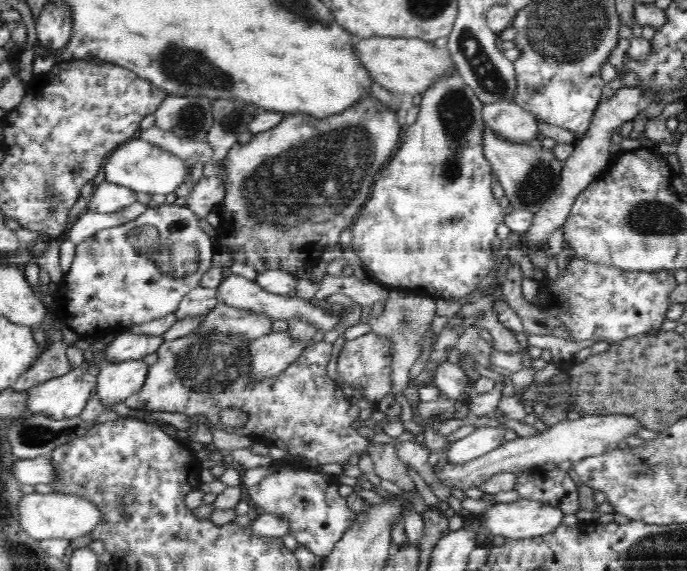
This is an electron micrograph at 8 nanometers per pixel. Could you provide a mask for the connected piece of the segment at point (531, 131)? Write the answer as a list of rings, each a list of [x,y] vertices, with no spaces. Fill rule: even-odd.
[[[499,98],[483,103],[481,113],[483,122],[506,135],[506,139],[523,141],[539,134],[537,120],[514,100]]]

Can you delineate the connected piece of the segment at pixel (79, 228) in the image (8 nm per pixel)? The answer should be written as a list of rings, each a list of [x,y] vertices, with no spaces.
[[[136,201],[134,204],[130,204],[130,206],[126,206],[116,212],[101,213],[88,209],[67,230],[69,239],[78,244],[86,240],[86,238],[90,238],[96,231],[140,216],[146,208],[148,208],[148,205]]]

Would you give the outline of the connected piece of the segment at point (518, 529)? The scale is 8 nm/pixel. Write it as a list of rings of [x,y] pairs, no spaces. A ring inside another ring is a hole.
[[[519,497],[515,502],[497,503],[480,514],[492,536],[532,538],[551,534],[563,524],[565,510],[534,499]]]

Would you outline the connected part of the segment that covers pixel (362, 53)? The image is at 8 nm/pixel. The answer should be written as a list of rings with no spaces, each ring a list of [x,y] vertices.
[[[373,34],[361,39],[356,38],[351,43],[351,50],[370,80],[378,82],[390,92],[408,93],[412,96],[422,95],[436,75],[450,70],[454,64],[447,51],[440,50],[433,43],[420,38]]]

